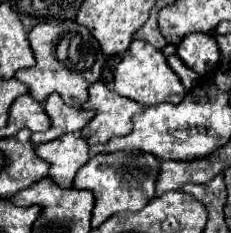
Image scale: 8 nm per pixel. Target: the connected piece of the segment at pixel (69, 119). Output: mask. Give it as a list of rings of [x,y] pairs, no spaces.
[[[52,93],[44,101],[44,111],[52,121],[52,127],[46,133],[34,133],[30,137],[32,145],[40,145],[40,143],[46,143],[46,141],[52,141],[52,139],[56,139],[56,137],[60,137],[64,133],[70,133],[70,131],[80,131],[94,117],[92,111],[74,109],[74,107],[66,105],[60,99],[60,95],[56,95],[56,93]]]

